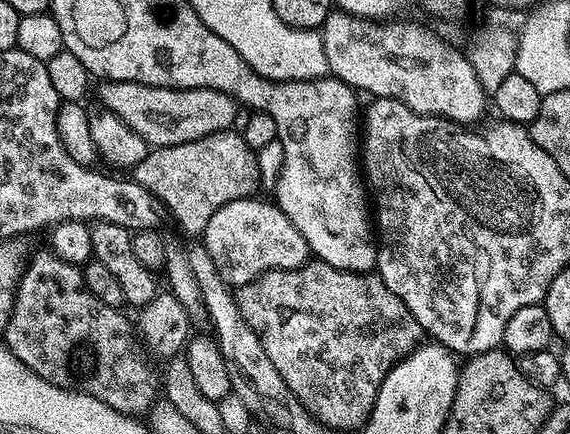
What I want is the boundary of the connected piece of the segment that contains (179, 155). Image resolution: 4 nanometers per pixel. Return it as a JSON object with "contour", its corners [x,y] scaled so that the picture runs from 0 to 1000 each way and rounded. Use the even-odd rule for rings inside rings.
{"contour":[[[411,295],[330,332],[258,343],[253,369],[235,382],[232,410],[284,463],[296,500],[300,493],[312,509],[311,528],[326,544],[353,541],[365,507],[393,470],[447,454],[456,431],[451,353]]]}

